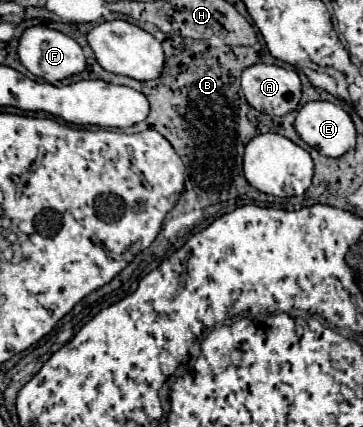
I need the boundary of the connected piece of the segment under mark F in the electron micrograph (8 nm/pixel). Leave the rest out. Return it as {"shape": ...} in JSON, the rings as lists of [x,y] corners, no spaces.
{"shape":[[[30,27],[22,33],[20,37],[20,45],[18,45],[18,55],[22,65],[36,77],[46,79],[48,83],[56,83],[62,81],[66,77],[78,75],[86,69],[86,57],[82,47],[68,35],[48,29],[48,27]]]}

